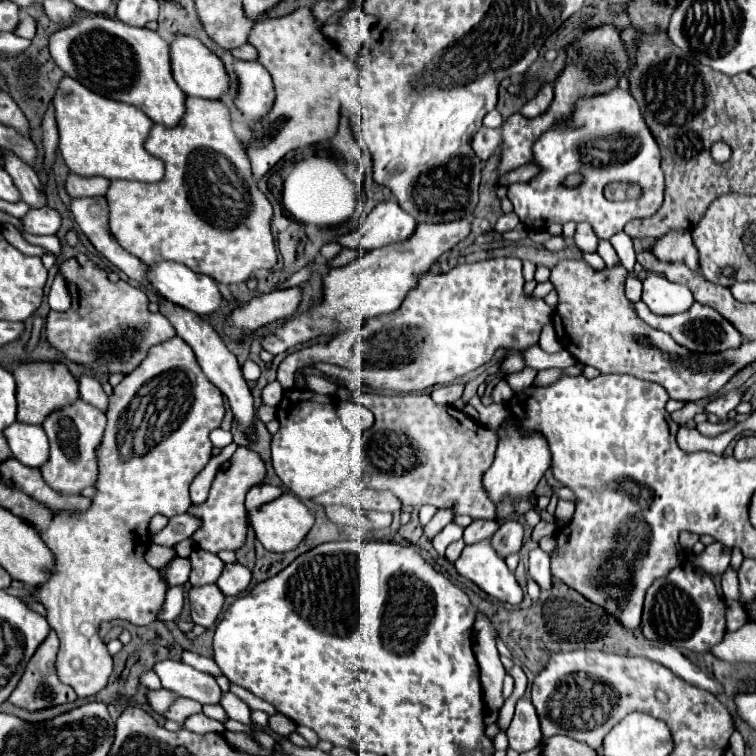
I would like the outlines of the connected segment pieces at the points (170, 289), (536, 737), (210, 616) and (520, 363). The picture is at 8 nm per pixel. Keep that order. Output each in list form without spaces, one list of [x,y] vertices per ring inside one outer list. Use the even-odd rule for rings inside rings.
[[[158,262],[150,266],[150,282],[166,300],[196,314],[212,314],[222,306],[218,282],[198,274],[178,262]]]
[[[528,698],[518,700],[514,720],[510,722],[506,734],[510,740],[510,748],[514,748],[516,752],[532,750],[542,742],[542,732],[540,732],[536,708],[532,706],[532,702]]]
[[[214,586],[192,588],[190,590],[190,606],[192,606],[192,620],[204,628],[210,628],[224,606],[224,594]]]
[[[510,354],[506,360],[504,360],[504,364],[502,364],[502,368],[504,368],[504,372],[506,374],[510,374],[510,372],[518,372],[518,370],[522,370],[524,368],[524,360],[522,360],[522,356],[520,354]]]

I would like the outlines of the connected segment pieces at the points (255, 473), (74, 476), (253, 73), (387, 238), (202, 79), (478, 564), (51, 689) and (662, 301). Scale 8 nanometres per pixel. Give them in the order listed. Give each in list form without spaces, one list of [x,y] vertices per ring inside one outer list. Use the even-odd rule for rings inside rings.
[[[238,446],[234,456],[218,468],[218,474],[212,482],[212,488],[210,488],[206,502],[192,504],[188,508],[188,514],[200,518],[200,522],[202,522],[202,526],[192,534],[194,548],[206,550],[212,554],[218,554],[222,550],[236,552],[238,548],[242,548],[246,542],[246,534],[248,534],[244,496],[250,488],[262,484],[264,480],[266,480],[266,466],[264,466],[260,454],[248,446]]]
[[[78,400],[78,404],[72,404],[68,408],[60,408],[48,416],[48,420],[42,424],[44,432],[50,440],[50,458],[40,468],[46,484],[66,496],[76,496],[84,488],[94,486],[98,480],[98,462],[96,462],[96,448],[102,442],[104,428],[106,428],[106,414],[98,412],[98,408],[92,408],[90,404],[84,404]]]
[[[238,60],[234,70],[240,80],[240,92],[236,96],[236,106],[242,114],[250,120],[260,120],[260,116],[268,116],[270,108],[274,106],[276,92],[274,82],[268,70],[260,62],[244,62]]]
[[[392,198],[376,204],[358,230],[340,236],[336,242],[340,242],[346,248],[374,250],[380,248],[382,244],[406,240],[414,232],[414,228],[416,220],[410,214],[406,214],[400,208],[400,204]]]
[[[176,36],[170,44],[170,58],[172,58],[172,74],[176,84],[182,88],[186,96],[198,96],[208,100],[220,100],[230,88],[230,76],[222,64],[222,60],[208,50],[198,38],[192,36]]]
[[[486,538],[472,548],[466,546],[454,566],[458,574],[472,580],[488,596],[514,606],[522,602],[522,590],[516,584],[514,574],[492,548],[492,538]]]
[[[50,630],[48,638],[38,646],[36,654],[28,662],[28,668],[16,686],[16,692],[8,698],[12,704],[26,710],[40,710],[64,702],[76,700],[76,692],[62,684],[56,676],[54,660],[58,652],[58,636]]]
[[[648,274],[648,278],[644,280],[642,300],[656,316],[682,314],[688,312],[694,304],[692,292],[686,286],[674,284],[660,274]]]

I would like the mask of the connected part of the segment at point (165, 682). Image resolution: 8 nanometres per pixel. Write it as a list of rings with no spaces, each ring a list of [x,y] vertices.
[[[162,660],[154,664],[152,670],[160,676],[162,686],[176,692],[178,696],[192,698],[200,704],[218,704],[220,702],[222,690],[210,674],[198,672],[196,668],[184,662],[176,662],[176,660]]]

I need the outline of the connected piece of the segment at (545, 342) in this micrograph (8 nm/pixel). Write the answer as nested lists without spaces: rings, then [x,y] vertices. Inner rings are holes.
[[[546,324],[542,328],[542,334],[540,334],[540,346],[546,350],[546,352],[562,352],[562,346],[556,338],[556,332],[552,328],[552,324]]]

